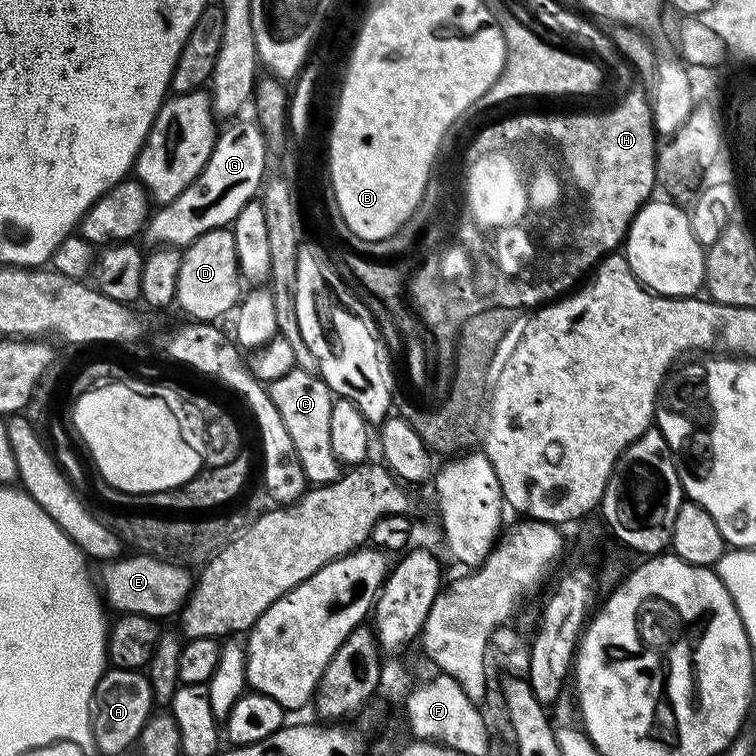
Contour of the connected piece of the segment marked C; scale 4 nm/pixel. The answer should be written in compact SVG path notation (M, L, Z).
M295 367L290 374L271 381L270 395L274 406L278 406L278 414L282 414L282 422L286 422L286 430L290 430L290 438L294 438L294 450L298 450L300 465L309 485L319 486L337 480L342 475L342 464L336 459L334 450L331 449L330 418L334 393L328 387L328 383L320 379L316 372L307 372Z

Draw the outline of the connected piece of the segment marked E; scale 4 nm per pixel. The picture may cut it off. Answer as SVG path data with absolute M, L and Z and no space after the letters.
M151 554L121 555L115 560L101 563L98 584L102 596L109 605L117 608L117 613L144 615L153 618L175 617L184 607L193 587L193 573L187 572L184 564L173 564L171 560L161 560Z

